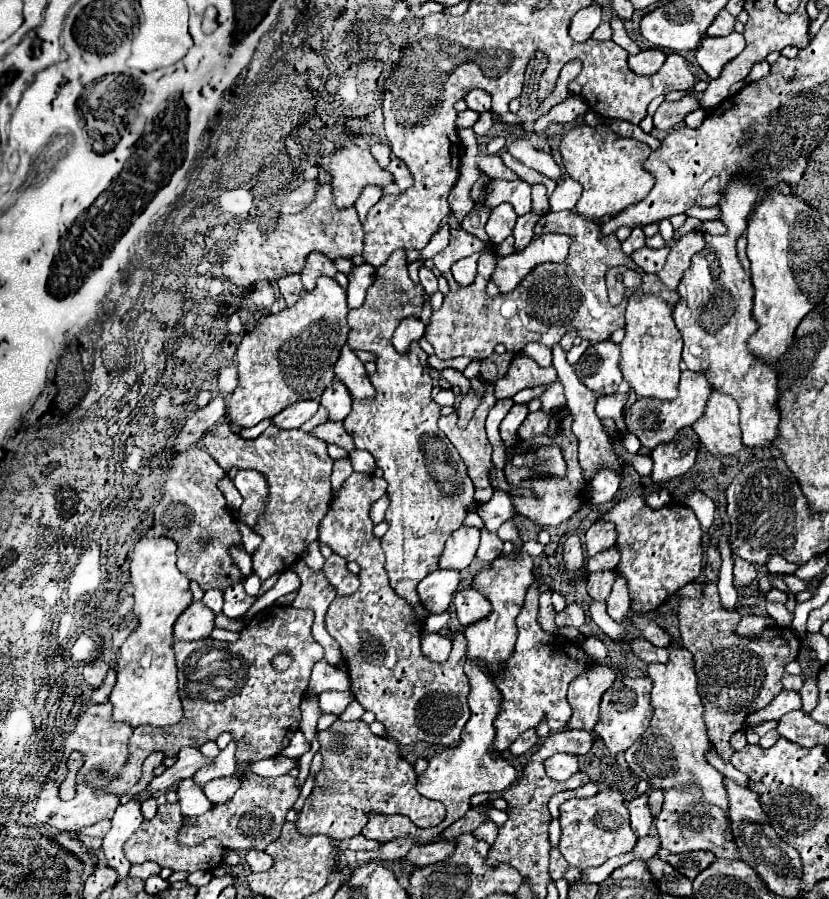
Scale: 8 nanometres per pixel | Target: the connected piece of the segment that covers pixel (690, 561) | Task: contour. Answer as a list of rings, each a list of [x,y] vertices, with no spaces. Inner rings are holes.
[[[635,490],[629,498],[617,502],[605,516],[605,520],[615,522],[617,526],[617,548],[621,552],[621,562],[617,566],[617,572],[627,578],[629,594],[631,594],[631,610],[645,614],[655,610],[659,604],[663,604],[669,596],[673,596],[679,588],[685,584],[697,580],[703,570],[703,544],[701,544],[701,526],[695,518],[693,510],[683,504],[667,504],[659,510],[651,510],[643,502],[643,494]]]

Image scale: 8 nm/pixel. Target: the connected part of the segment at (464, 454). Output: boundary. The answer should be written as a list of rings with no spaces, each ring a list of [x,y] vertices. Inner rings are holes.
[[[480,375],[478,379],[486,384],[487,389],[485,390],[485,394],[483,394],[483,398],[481,398],[481,404],[475,408],[473,418],[469,420],[467,428],[465,428],[465,430],[458,428],[455,424],[456,412],[454,411],[450,415],[439,418],[439,430],[445,432],[449,442],[457,448],[459,456],[461,456],[463,462],[467,464],[467,474],[471,476],[471,480],[473,480],[473,484],[475,484],[475,502],[477,502],[477,504],[485,504],[485,502],[489,502],[491,496],[493,496],[493,486],[491,486],[491,482],[489,482],[489,472],[491,472],[491,468],[493,468],[493,464],[491,464],[491,444],[489,444],[489,440],[487,440],[487,436],[485,436],[485,418],[487,418],[489,408],[495,404],[495,396],[493,382],[488,381],[482,375]]]

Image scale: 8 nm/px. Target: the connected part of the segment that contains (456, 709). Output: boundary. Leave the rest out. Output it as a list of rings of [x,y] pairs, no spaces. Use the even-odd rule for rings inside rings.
[[[351,474],[343,486],[335,492],[329,510],[325,518],[319,524],[319,542],[325,542],[331,546],[335,554],[353,560],[359,564],[359,590],[351,596],[335,598],[327,610],[327,632],[339,642],[343,658],[349,662],[349,678],[351,678],[351,692],[355,700],[375,714],[375,720],[379,720],[385,730],[387,738],[393,738],[399,744],[413,744],[413,742],[429,742],[439,746],[457,746],[463,726],[467,724],[471,712],[467,706],[467,694],[469,694],[469,680],[463,672],[463,664],[467,660],[467,640],[461,630],[451,634],[453,650],[447,658],[447,662],[431,662],[427,660],[417,646],[419,636],[419,620],[415,620],[415,612],[411,610],[411,604],[405,604],[403,598],[399,598],[393,588],[389,586],[387,572],[385,572],[385,556],[381,548],[381,540],[373,534],[373,522],[369,518],[371,504],[385,494],[387,482],[383,478],[377,478],[375,474]]]

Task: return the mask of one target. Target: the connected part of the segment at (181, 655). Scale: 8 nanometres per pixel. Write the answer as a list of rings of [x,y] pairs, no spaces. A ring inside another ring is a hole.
[[[271,606],[253,616],[239,634],[237,642],[221,642],[213,638],[193,640],[193,642],[175,642],[175,662],[177,662],[177,686],[179,698],[183,704],[183,718],[179,724],[169,728],[153,728],[153,726],[139,726],[133,730],[129,740],[129,758],[125,766],[117,772],[117,778],[111,780],[107,786],[99,788],[99,792],[115,792],[125,794],[125,788],[137,784],[135,780],[141,778],[141,764],[151,752],[163,752],[165,756],[177,756],[179,748],[193,746],[199,748],[209,740],[215,740],[219,734],[229,732],[237,744],[235,758],[237,760],[265,760],[269,756],[279,754],[293,732],[299,728],[301,720],[301,700],[306,696],[311,676],[311,668],[315,662],[323,658],[323,648],[311,636],[311,622],[313,610],[297,610],[291,606]],[[277,654],[289,654],[291,666],[283,672],[273,668],[273,658]]]

